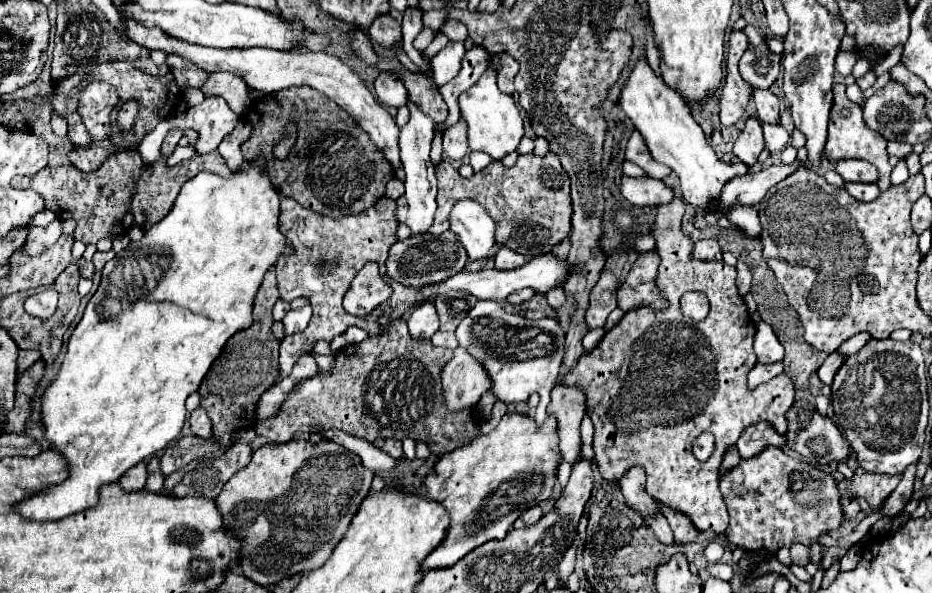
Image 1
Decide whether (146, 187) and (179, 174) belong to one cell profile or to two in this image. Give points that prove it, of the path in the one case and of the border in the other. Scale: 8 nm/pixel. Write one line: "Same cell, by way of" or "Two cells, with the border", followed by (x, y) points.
Same cell, by way of (162, 178)

